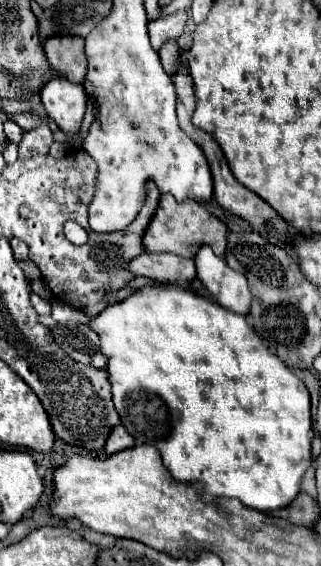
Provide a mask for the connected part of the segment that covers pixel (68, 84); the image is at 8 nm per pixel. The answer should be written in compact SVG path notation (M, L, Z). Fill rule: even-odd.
M54 77L42 87L40 97L48 117L64 131L66 143L72 145L76 139L80 139L80 127L88 99L84 87L64 77Z

